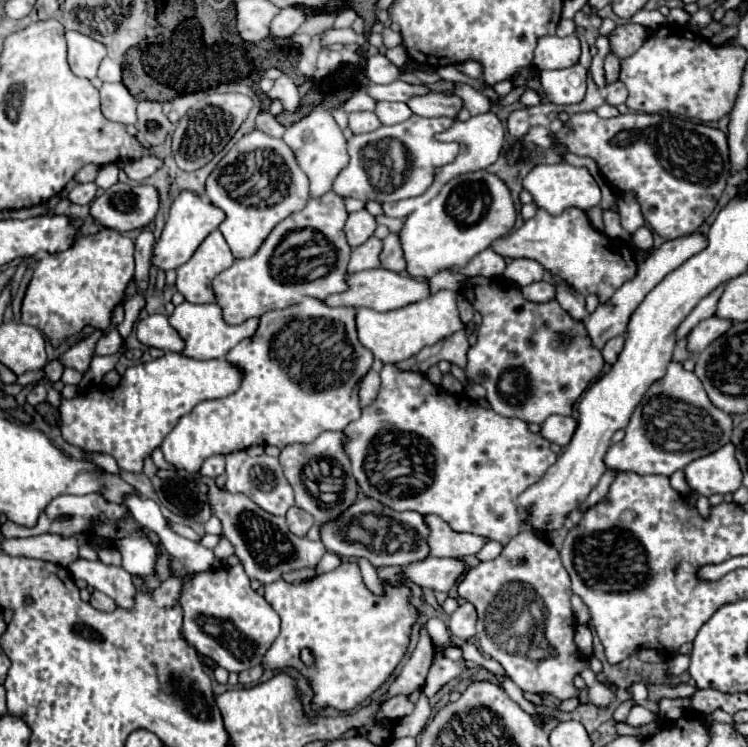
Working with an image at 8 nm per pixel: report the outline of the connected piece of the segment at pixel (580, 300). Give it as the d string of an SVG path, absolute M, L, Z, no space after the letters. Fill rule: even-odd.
M566 284L556 286L556 300L578 322L584 322L586 316L590 316L588 310L586 310L586 304L584 304L584 296L580 292L576 292L576 290L572 292L572 288L566 286Z

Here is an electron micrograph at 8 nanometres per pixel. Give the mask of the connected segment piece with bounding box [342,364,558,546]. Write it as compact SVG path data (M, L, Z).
M384 364L382 372L380 372L380 378L382 378L382 386L380 386L380 392L376 396L376 400L368 406L362 408L362 416L356 420L356 422L350 422L342 434L346 436L346 442L342 444L346 456L350 458L352 462L352 472L354 472L354 478L358 482L358 490L368 496L368 498L374 498L382 504L386 504L388 508L394 508L398 512L404 512L404 510L410 510L410 512L418 512L422 516L426 514L436 514L440 516L442 520L446 520L446 524L450 524L450 528L454 532L470 532L470 534L476 534L476 536L484 536L488 540L496 540L500 542L502 546L506 546L518 532L522 532L522 528L528 528L526 526L526 520L524 516L520 516L514 508L514 500L532 484L536 484L544 474L546 470L556 462L556 454L550 450L550 442L544 440L540 434L532 434L526 426L526 422L518 420L518 418L506 418L506 416L500 416L496 414L492 408L484 408L480 406L478 402L466 398L466 396L450 396L446 392L442 392L438 386L434 386L424 374L420 372L410 372L410 370L400 370L396 368L396 364Z

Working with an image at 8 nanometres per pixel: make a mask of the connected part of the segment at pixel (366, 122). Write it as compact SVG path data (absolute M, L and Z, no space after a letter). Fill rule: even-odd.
M352 112L352 114L348 114L348 122L350 122L352 134L372 132L380 126L380 120L376 118L374 112Z

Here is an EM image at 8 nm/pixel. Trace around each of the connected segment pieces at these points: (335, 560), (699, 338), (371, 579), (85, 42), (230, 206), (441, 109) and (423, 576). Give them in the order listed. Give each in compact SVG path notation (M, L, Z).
M326 552L324 558L320 560L320 564L316 566L316 576L324 574L324 572L330 572L330 570L334 570L338 566L340 566L340 558L336 554L332 554L332 552Z
M716 316L702 320L686 336L686 350L692 352L692 354L702 352L710 342L714 342L718 336L722 336L730 326L732 326L730 320L722 320L722 318L716 318Z
M360 558L360 570L362 570L362 576L364 576L364 584L366 584L366 588L372 590L376 596L382 596L386 590L382 588L382 582L378 580L378 574L376 574L374 566L372 566L368 560Z
M66 32L68 40L68 64L70 70L80 76L92 80L98 72L102 58L106 56L104 44L80 34L80 32Z
M260 130L244 134L216 164L206 180L204 196L226 214L220 232L234 258L250 258L272 228L292 212L302 210L310 198L308 178L298 168L294 152L280 138L272 138Z
M422 94L422 96L412 96L408 102L408 108L424 118L432 118L432 116L448 116L448 118L456 118L458 110L462 108L462 100L452 94L452 96L444 96L444 94Z
M428 556L426 560L408 564L402 568L402 584L412 582L420 588L430 588L434 592L448 592L454 582L464 574L466 566L454 558L434 558Z

